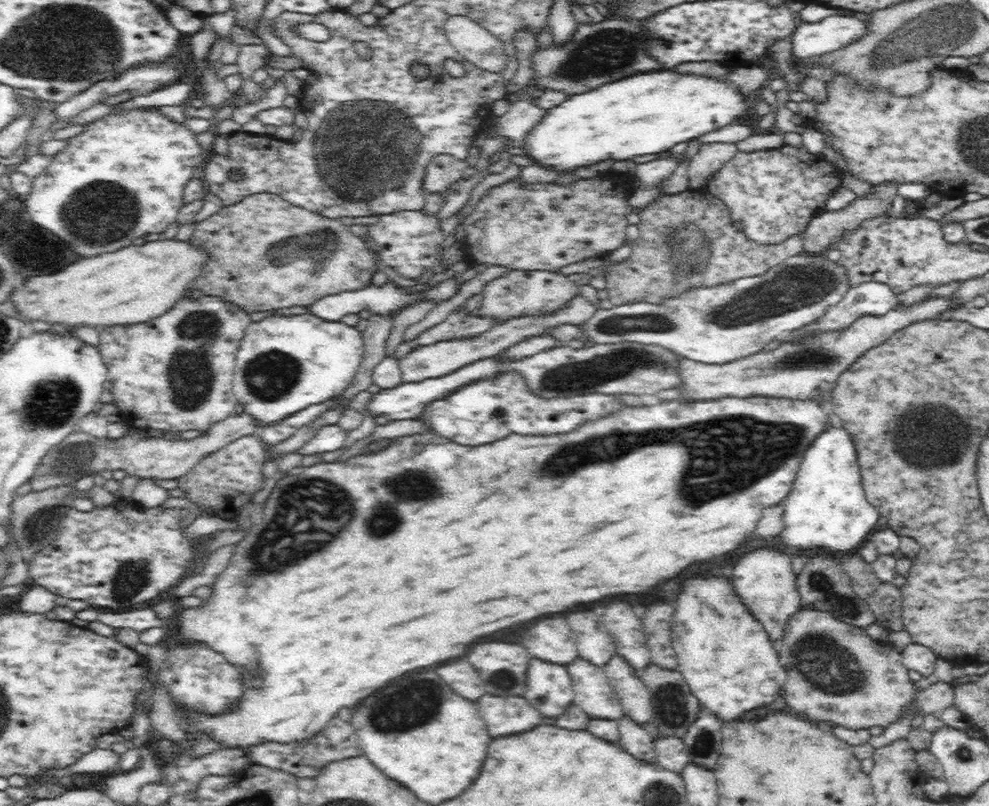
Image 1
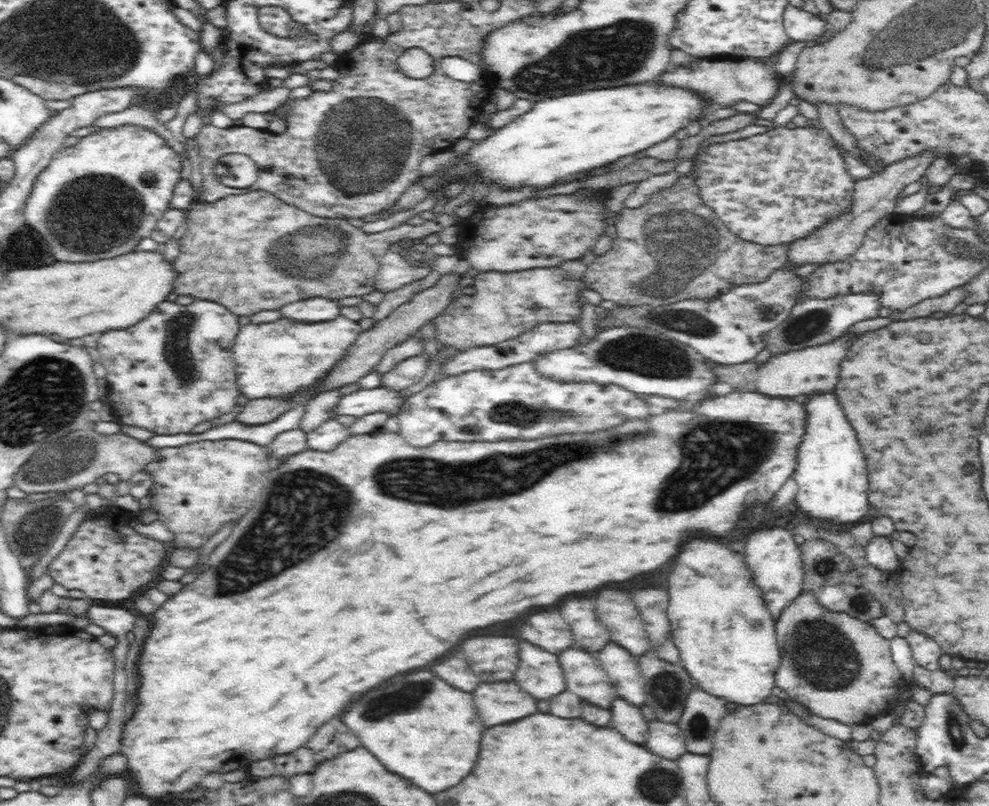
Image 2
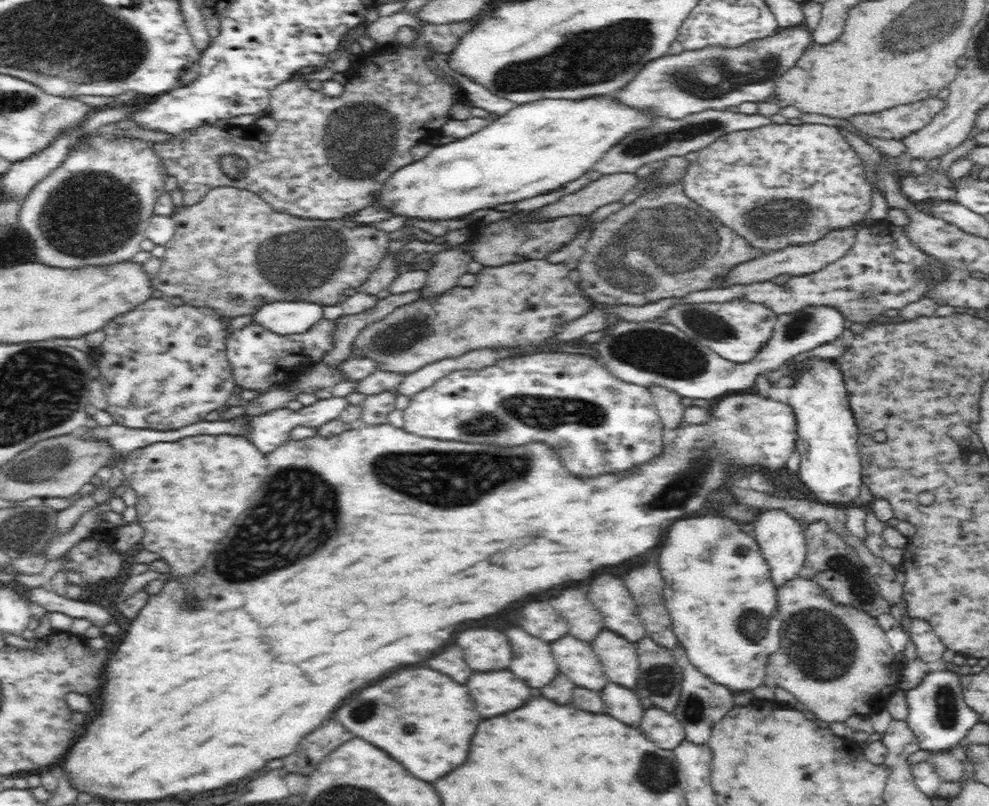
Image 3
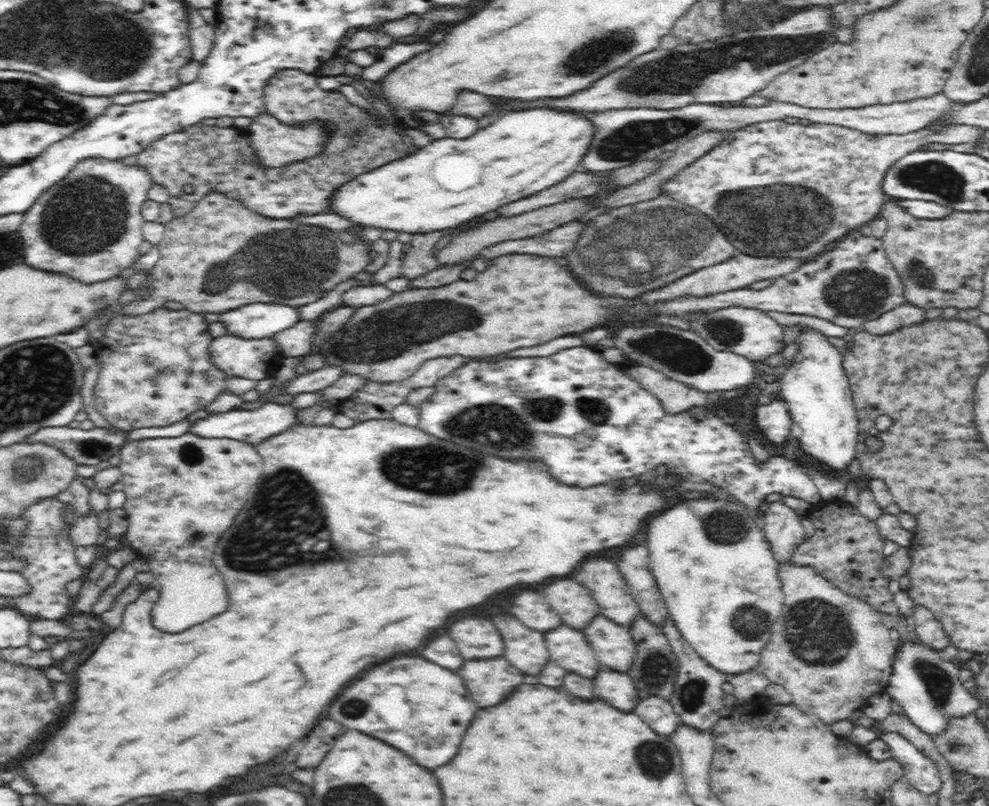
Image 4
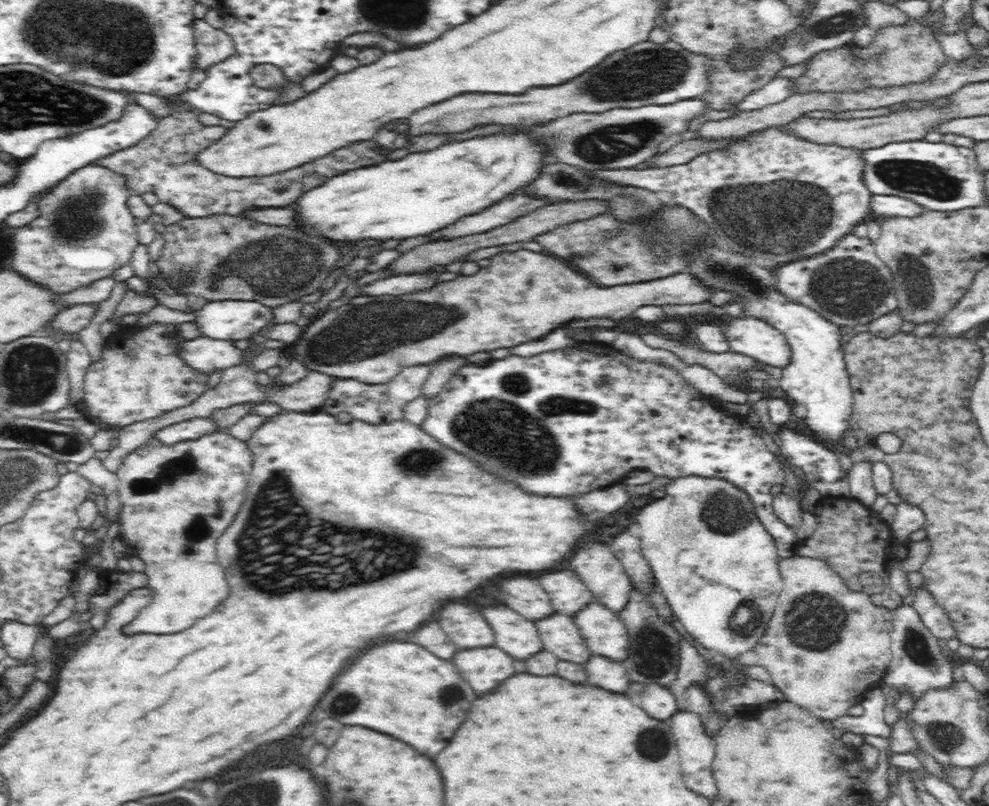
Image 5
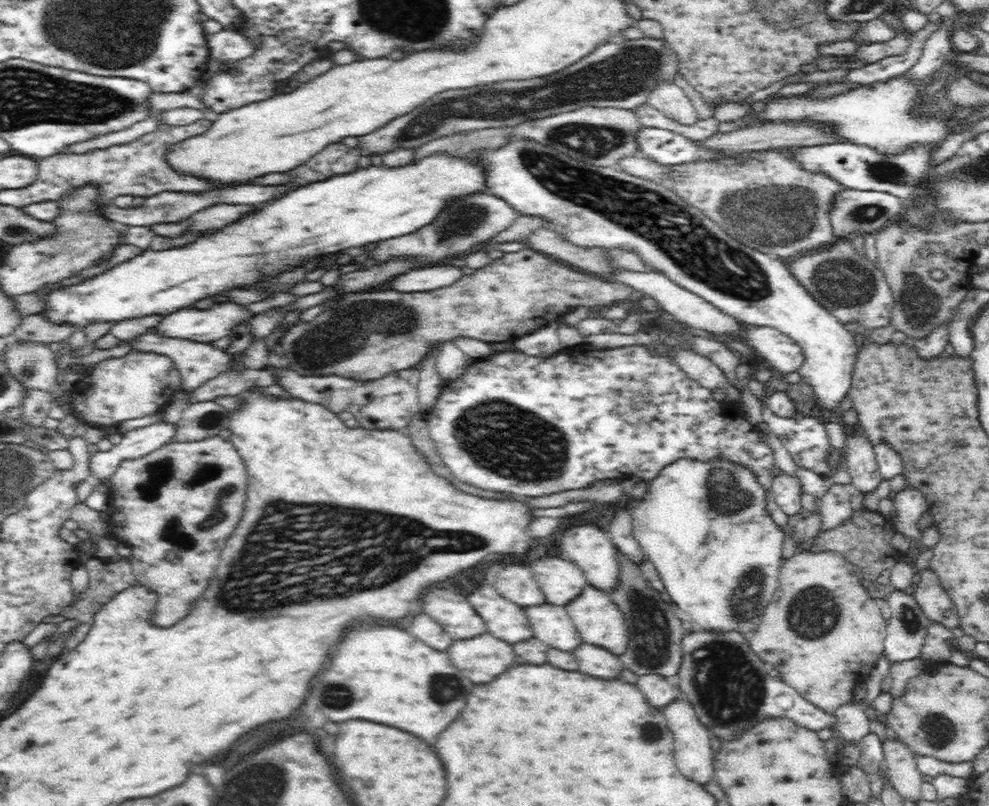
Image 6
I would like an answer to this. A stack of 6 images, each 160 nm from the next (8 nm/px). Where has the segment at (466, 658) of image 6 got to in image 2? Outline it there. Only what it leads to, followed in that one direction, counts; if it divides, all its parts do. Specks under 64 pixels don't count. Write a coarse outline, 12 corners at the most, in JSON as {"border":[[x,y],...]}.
{"border":[[510,682],[481,683],[472,694],[486,728],[538,713]]}

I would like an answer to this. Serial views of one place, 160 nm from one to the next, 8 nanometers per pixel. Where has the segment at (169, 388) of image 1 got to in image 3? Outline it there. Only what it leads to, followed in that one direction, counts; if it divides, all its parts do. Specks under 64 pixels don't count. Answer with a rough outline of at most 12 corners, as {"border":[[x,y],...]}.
{"border":[[159,295],[108,322],[96,386],[126,428],[229,406],[224,315]]}

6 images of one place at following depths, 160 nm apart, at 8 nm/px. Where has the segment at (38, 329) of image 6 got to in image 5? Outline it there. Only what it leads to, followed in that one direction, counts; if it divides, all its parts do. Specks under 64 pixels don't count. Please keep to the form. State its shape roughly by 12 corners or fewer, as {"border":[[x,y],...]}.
{"border":[[76,304],[44,332],[76,334],[98,314],[97,304]]}

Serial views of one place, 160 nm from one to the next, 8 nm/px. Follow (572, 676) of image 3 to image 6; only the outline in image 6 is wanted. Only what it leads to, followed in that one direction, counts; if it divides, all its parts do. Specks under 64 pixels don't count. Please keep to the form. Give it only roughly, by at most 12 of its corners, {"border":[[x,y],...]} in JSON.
{"border":[[563,606],[524,608],[535,638],[574,653],[584,643]]}

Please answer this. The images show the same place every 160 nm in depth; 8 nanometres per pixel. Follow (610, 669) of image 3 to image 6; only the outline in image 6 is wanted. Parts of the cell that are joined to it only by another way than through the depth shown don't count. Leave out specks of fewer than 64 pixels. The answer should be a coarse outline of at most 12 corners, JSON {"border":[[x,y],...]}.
{"border":[[588,584],[564,606],[583,642],[621,655],[628,629],[618,605]]}

